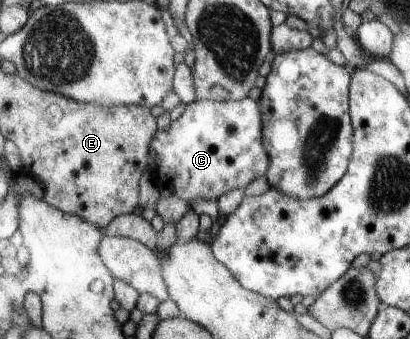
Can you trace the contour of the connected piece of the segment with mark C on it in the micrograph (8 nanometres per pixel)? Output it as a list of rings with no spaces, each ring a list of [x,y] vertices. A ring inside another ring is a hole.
[[[242,99],[242,100],[229,100],[226,102],[214,102],[213,100],[197,100],[193,103],[186,104],[183,113],[169,125],[167,129],[158,129],[151,141],[152,157],[156,162],[156,171],[152,172],[156,187],[160,193],[160,197],[179,197],[183,201],[187,201],[189,205],[193,202],[207,200],[207,201],[217,201],[225,193],[233,191],[234,189],[241,188],[244,189],[257,177],[265,175],[265,171],[268,171],[270,157],[268,155],[267,149],[265,149],[265,143],[263,143],[263,113],[260,111],[258,101],[253,99]]]

